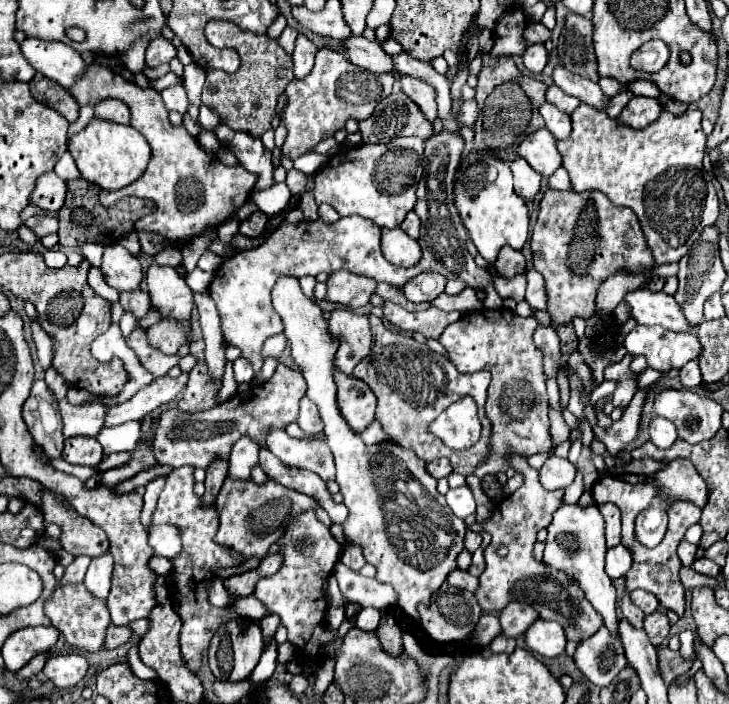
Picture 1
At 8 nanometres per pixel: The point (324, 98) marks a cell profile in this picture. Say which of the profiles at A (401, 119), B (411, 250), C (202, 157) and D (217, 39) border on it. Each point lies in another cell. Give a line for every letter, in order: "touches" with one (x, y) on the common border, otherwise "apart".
A: touches (375, 108)
B: apart
C: apart
D: touches (287, 84)

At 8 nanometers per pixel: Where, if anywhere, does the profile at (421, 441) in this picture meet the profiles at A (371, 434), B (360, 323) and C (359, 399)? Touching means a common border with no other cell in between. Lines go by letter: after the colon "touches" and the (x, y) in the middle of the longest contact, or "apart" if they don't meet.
A: touches (383, 430)
B: touches (370, 345)
C: touches (371, 391)

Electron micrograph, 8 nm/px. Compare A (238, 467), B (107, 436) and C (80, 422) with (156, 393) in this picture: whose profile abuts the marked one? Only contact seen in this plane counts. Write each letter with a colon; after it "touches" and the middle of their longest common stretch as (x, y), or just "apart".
A: apart
B: touches (121, 424)
C: touches (103, 416)

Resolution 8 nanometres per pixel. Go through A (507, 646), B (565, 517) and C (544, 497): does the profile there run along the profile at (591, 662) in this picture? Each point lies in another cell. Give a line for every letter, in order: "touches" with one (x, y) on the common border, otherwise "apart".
A: apart
B: touches (610, 633)
C: touches (590, 635)

